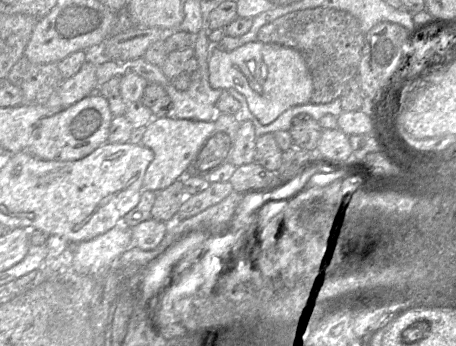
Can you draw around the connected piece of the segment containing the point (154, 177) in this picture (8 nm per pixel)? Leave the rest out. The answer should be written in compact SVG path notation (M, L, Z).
M174 116L153 118L146 126L141 140L141 144L150 148L154 154L144 174L143 190L159 192L176 180L183 179L188 166L213 130L214 120L198 121L179 119Z

